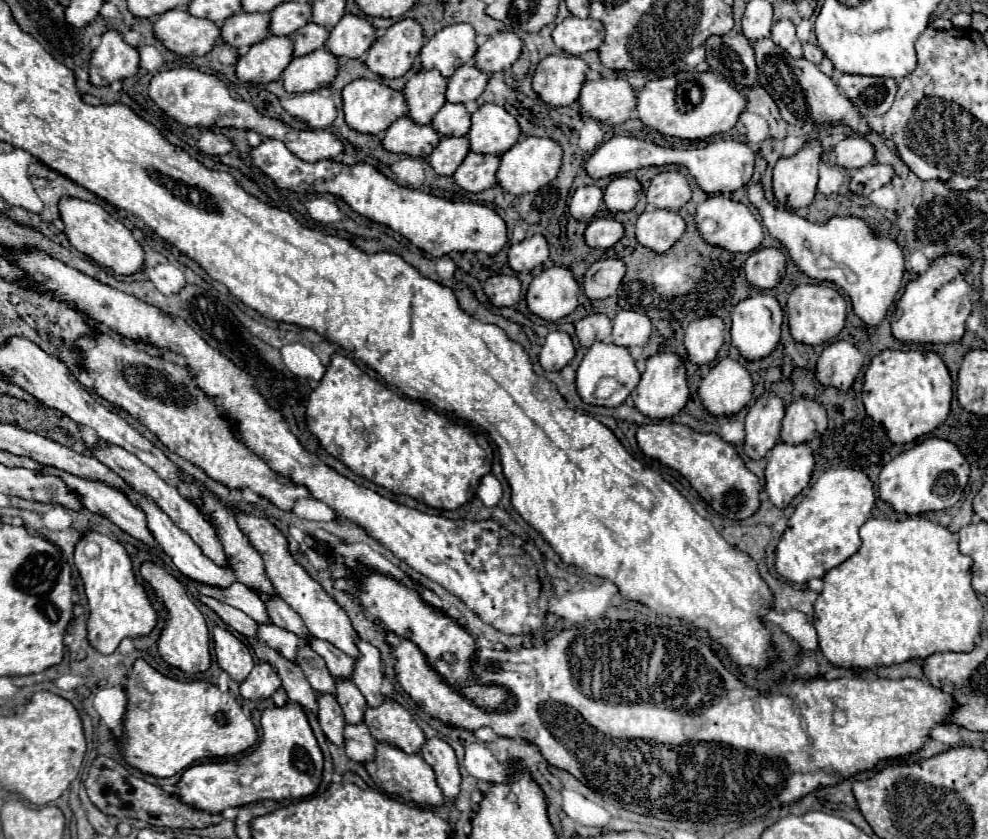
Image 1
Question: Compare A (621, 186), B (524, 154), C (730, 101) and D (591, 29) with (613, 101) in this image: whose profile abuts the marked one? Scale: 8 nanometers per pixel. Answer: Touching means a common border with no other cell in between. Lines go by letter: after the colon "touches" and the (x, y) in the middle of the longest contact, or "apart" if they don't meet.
A: apart
B: apart
C: touches (636, 104)
D: apart

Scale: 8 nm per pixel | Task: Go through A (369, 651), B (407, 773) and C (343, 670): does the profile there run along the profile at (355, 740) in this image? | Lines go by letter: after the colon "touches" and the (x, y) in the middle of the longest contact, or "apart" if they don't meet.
A: apart
B: touches (374, 754)
C: apart

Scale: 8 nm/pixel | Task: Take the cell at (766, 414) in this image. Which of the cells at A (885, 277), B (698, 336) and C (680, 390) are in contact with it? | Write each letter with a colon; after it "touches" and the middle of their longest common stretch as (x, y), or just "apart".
A: apart
B: apart
C: apart

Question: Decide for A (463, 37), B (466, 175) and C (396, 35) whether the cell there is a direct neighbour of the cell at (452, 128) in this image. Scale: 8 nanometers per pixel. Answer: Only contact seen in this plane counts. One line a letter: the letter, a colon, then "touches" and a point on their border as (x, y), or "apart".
A: apart
B: apart
C: apart

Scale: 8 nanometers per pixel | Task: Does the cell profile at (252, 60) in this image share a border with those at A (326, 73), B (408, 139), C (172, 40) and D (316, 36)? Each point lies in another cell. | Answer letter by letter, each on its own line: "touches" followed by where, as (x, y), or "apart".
A: touches (286, 66)
B: apart
C: apart
D: touches (293, 46)

